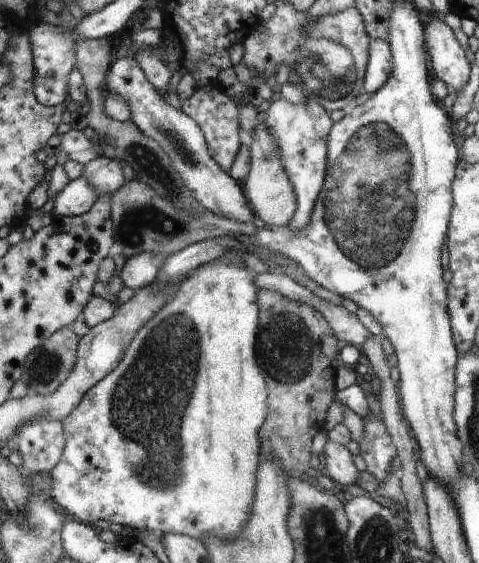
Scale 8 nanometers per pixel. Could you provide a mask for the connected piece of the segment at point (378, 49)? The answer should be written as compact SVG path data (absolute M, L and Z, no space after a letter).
M370 40L370 57L366 65L363 89L372 96L388 79L392 72L390 45L383 40Z

